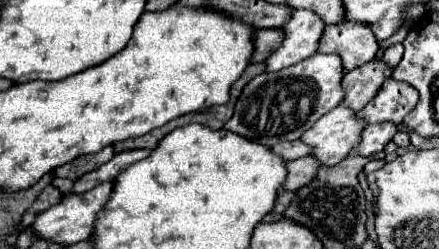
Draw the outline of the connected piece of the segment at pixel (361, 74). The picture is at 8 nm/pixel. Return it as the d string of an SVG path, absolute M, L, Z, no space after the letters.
M374 58L372 62L366 62L356 70L346 72L342 80L344 82L342 88L346 90L344 104L354 106L354 110L362 110L378 94L384 80L388 80L392 72L394 68L378 58Z

